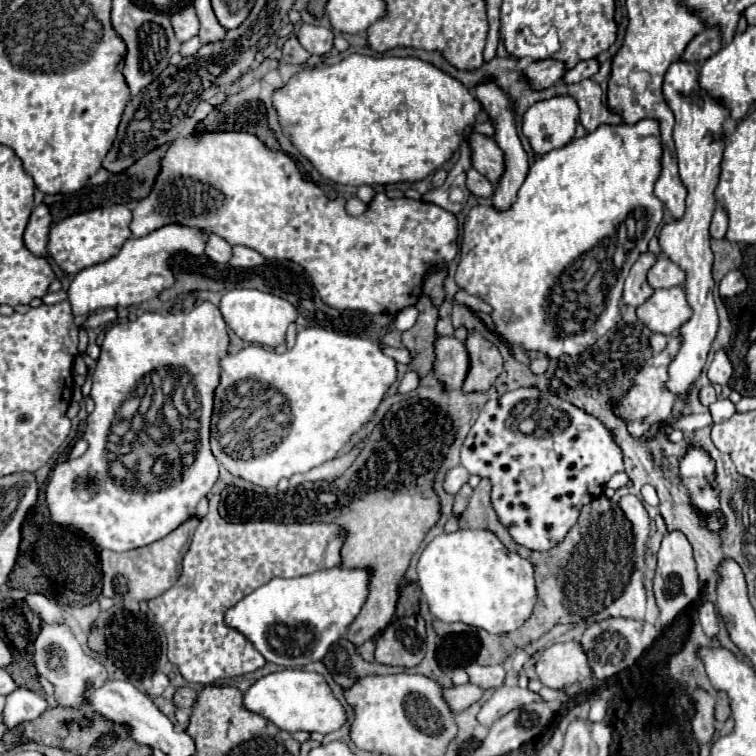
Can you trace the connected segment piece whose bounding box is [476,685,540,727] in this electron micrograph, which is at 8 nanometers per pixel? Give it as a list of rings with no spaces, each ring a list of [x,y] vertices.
[[[502,685],[482,705],[482,709],[480,709],[480,713],[478,713],[476,719],[478,719],[478,723],[490,727],[502,715],[510,713],[516,707],[524,707],[526,703],[532,703],[532,701],[540,701],[538,693],[532,693],[532,691],[522,689],[522,687],[506,687],[506,685]]]

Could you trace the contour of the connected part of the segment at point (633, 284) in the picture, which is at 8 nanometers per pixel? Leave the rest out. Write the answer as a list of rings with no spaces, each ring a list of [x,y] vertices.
[[[642,253],[640,259],[632,265],[630,269],[630,275],[626,277],[626,291],[622,295],[622,301],[626,305],[632,305],[632,307],[638,307],[642,305],[650,295],[652,295],[652,289],[646,285],[646,273],[648,269],[656,263],[656,255],[652,253]]]

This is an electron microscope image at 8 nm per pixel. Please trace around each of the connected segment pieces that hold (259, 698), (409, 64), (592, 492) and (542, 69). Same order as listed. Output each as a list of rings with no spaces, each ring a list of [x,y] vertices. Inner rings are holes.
[[[284,669],[260,677],[244,691],[242,705],[260,717],[266,717],[278,729],[284,729],[288,733],[296,731],[330,733],[340,729],[346,721],[346,709],[332,695],[332,691],[326,685],[326,679],[318,673],[310,673],[304,669]]]
[[[350,55],[344,61],[336,63],[336,65],[326,65],[326,67],[308,67],[298,71],[296,75],[292,75],[288,79],[288,83],[282,89],[276,89],[272,95],[272,105],[276,109],[278,115],[278,123],[282,127],[282,133],[292,141],[292,145],[312,163],[312,167],[326,179],[338,183],[338,185],[386,185],[386,183],[402,183],[402,181],[420,181],[424,177],[428,177],[430,173],[434,173],[438,167],[442,167],[442,163],[446,163],[452,153],[460,147],[462,139],[464,139],[464,129],[474,125],[476,113],[480,111],[480,103],[478,99],[458,81],[452,79],[450,75],[446,75],[444,71],[436,69],[434,65],[420,61],[416,57],[370,57],[370,55]]]
[[[516,389],[490,399],[482,407],[476,423],[462,443],[460,463],[470,471],[470,475],[488,477],[492,481],[492,507],[512,539],[526,549],[548,551],[564,539],[568,529],[576,523],[580,509],[594,497],[600,497],[608,479],[624,469],[624,461],[620,449],[616,449],[616,443],[612,441],[612,435],[608,433],[608,429],[604,429],[604,425],[600,425],[600,421],[596,421],[596,417],[588,417],[588,413],[576,409],[566,401],[560,401],[558,397],[552,399],[552,407],[564,415],[566,427],[552,427],[552,433],[544,437],[536,433],[526,435],[518,429],[512,429],[508,425],[508,419],[514,407],[528,397],[540,397],[540,393],[536,389]]]
[[[556,59],[530,63],[526,69],[522,69],[522,75],[528,77],[528,85],[534,91],[542,91],[542,89],[554,85],[556,81],[562,79],[564,73],[566,73],[564,65],[560,65],[560,61],[556,61]]]

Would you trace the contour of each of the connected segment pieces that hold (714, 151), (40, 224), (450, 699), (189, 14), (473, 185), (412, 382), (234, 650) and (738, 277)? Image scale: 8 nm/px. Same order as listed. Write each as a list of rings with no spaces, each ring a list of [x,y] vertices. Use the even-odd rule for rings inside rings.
[[[676,61],[666,71],[664,85],[662,85],[662,95],[676,119],[672,137],[676,143],[676,161],[678,161],[680,181],[688,191],[684,217],[674,219],[672,223],[666,223],[658,233],[662,253],[686,273],[682,287],[686,291],[686,301],[692,309],[690,319],[678,329],[678,335],[682,337],[682,341],[680,341],[680,349],[678,349],[674,361],[668,367],[668,381],[664,385],[668,391],[672,391],[682,401],[688,399],[690,387],[700,377],[704,363],[706,363],[706,355],[708,355],[710,345],[718,331],[718,313],[716,313],[714,299],[712,299],[714,255],[710,251],[708,225],[710,225],[710,219],[712,219],[712,213],[716,207],[714,189],[718,185],[720,161],[722,161],[722,151],[724,151],[724,143],[720,141],[720,137],[722,137],[722,123],[728,117],[728,109],[724,105],[720,105],[718,101],[710,99],[706,93],[700,93],[698,99],[692,97],[692,91],[698,89],[698,85],[696,85],[698,69],[700,69],[700,65],[696,65],[696,63]]]
[[[36,205],[28,227],[24,231],[24,245],[30,253],[34,253],[36,257],[48,257],[46,253],[46,241],[48,241],[48,231],[50,231],[50,211],[46,205]]]
[[[460,685],[460,687],[452,687],[452,689],[444,689],[444,701],[448,703],[450,713],[462,713],[464,709],[468,709],[474,701],[478,701],[482,697],[484,689],[476,687],[476,685]]]
[[[184,3],[180,9],[170,13],[170,19],[172,19],[172,27],[174,27],[180,43],[198,35],[200,23],[198,23],[198,17],[196,17],[196,11],[194,11],[192,3]]]
[[[470,169],[466,173],[466,187],[476,195],[476,197],[490,197],[494,193],[494,185],[480,175],[476,169]]]
[[[408,371],[400,381],[398,392],[401,394],[408,393],[419,386],[420,378],[414,371]]]
[[[208,495],[210,509],[208,515],[200,521],[192,545],[182,561],[182,573],[180,579],[160,597],[148,601],[150,611],[156,617],[156,623],[164,629],[168,637],[168,659],[172,665],[178,667],[182,677],[188,683],[198,685],[212,685],[218,679],[238,677],[250,671],[260,669],[266,661],[256,653],[254,645],[240,637],[234,629],[228,629],[224,625],[224,613],[236,601],[258,589],[260,585],[268,583],[274,577],[302,577],[316,571],[332,569],[340,563],[340,545],[344,543],[344,537],[340,533],[338,525],[332,523],[270,523],[270,521],[250,521],[250,523],[226,523],[218,513],[218,495]]]
[[[728,271],[720,281],[720,297],[734,297],[746,289],[746,279],[740,271]]]

